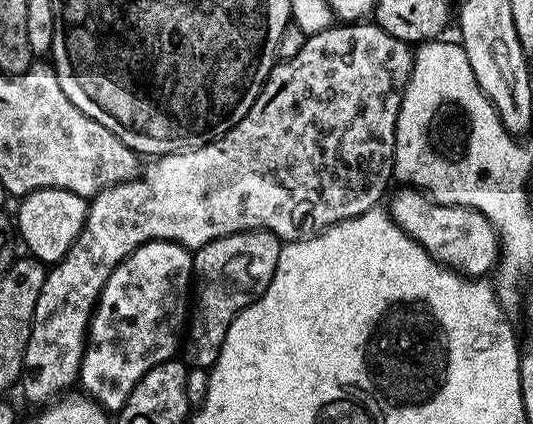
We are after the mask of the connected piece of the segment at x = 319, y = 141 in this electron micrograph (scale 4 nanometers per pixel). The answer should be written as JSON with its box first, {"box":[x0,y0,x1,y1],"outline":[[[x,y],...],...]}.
{"box":[19,22,414,406],"outline":[[[340,22],[331,28],[324,28],[320,32],[313,32],[307,37],[302,50],[294,57],[281,59],[268,75],[268,81],[262,86],[254,106],[224,136],[211,140],[197,148],[185,148],[182,152],[168,152],[165,156],[149,159],[143,165],[142,171],[134,180],[127,180],[121,184],[115,184],[102,189],[97,196],[91,197],[86,214],[86,222],[70,250],[60,261],[47,269],[42,282],[42,294],[38,294],[38,306],[34,306],[34,318],[30,326],[30,342],[26,342],[26,354],[24,355],[24,370],[20,374],[19,387],[24,387],[24,396],[36,406],[47,406],[57,398],[69,391],[71,384],[77,383],[80,374],[80,360],[84,357],[84,345],[88,342],[88,324],[92,320],[92,314],[96,310],[96,304],[100,301],[102,290],[114,274],[114,270],[126,259],[131,252],[138,250],[143,244],[149,244],[152,240],[169,240],[180,244],[183,248],[195,250],[214,242],[223,236],[238,234],[239,232],[252,232],[255,228],[267,228],[273,232],[281,242],[289,240],[305,240],[307,236],[314,236],[317,232],[324,231],[331,224],[337,224],[343,220],[354,218],[366,210],[377,207],[380,199],[389,191],[388,183],[394,180],[394,165],[396,163],[396,123],[402,106],[404,91],[408,85],[408,79],[412,73],[414,59],[413,49],[405,40],[394,38],[386,34],[380,25],[375,22]]]}

